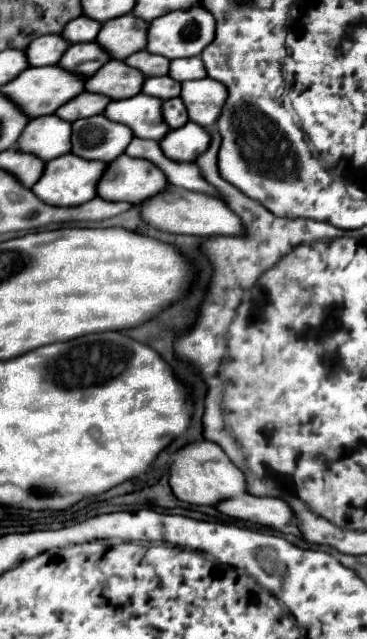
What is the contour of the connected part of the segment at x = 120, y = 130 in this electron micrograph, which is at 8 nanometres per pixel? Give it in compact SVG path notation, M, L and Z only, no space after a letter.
M94 115L72 123L72 153L82 159L96 159L110 163L124 153L132 141L132 131L120 123Z

